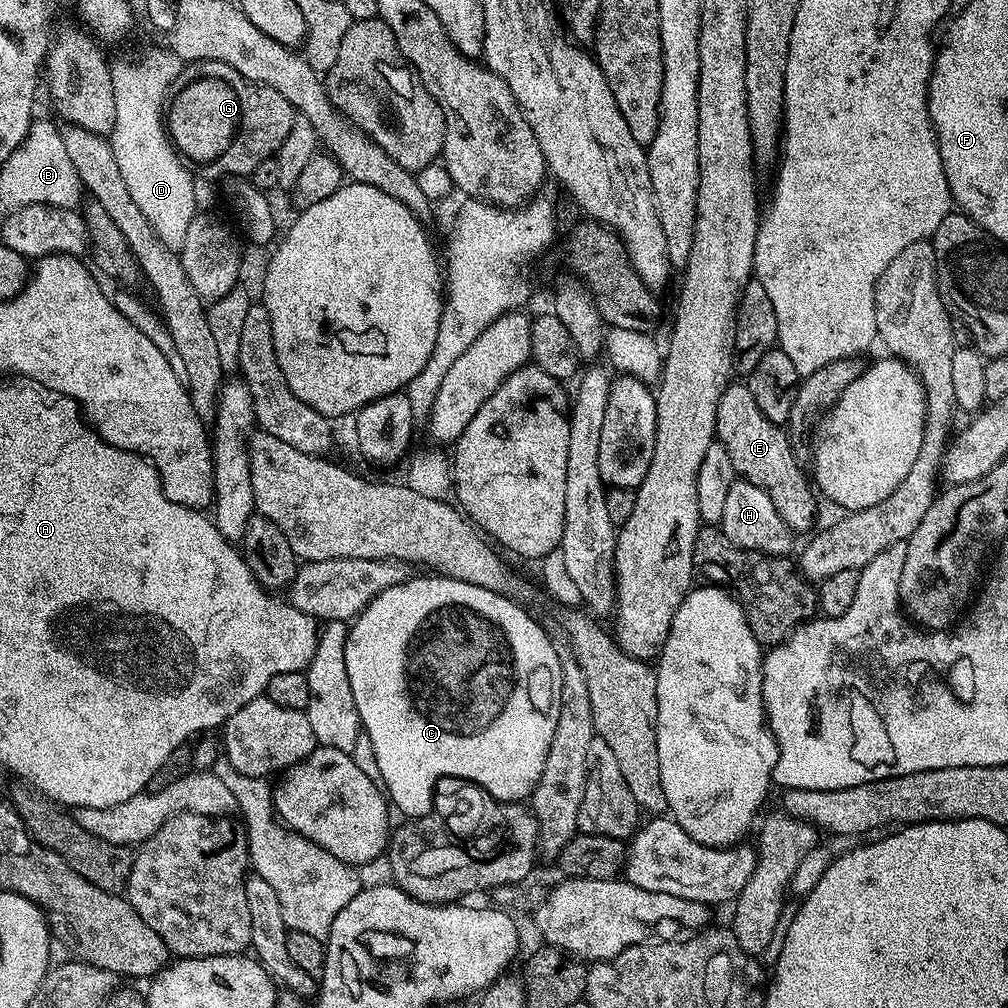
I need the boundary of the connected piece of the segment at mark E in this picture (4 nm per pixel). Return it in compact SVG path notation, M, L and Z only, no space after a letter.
M729 383L722 394L722 402L718 402L716 440L726 446L726 454L730 454L730 462L734 462L737 477L766 490L766 494L770 494L770 502L774 502L774 510L778 510L782 522L786 522L793 533L811 533L812 523L816 520L818 496L810 483L809 473L800 469L792 453L793 441L789 433L781 425L770 422L770 418L758 410L758 402L754 402L754 394L750 394L747 383L736 383Z

